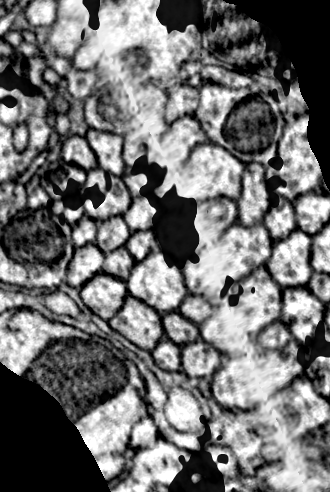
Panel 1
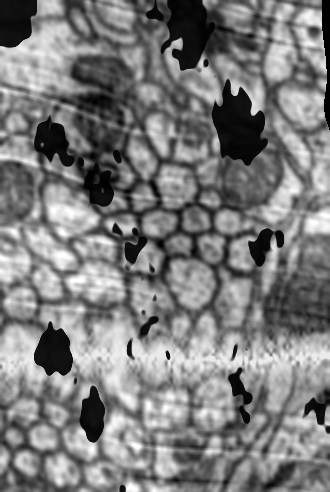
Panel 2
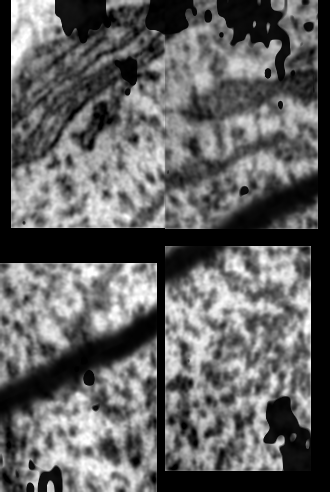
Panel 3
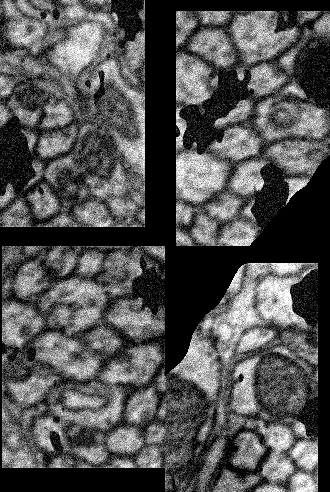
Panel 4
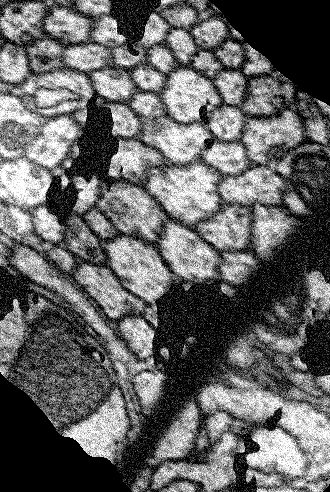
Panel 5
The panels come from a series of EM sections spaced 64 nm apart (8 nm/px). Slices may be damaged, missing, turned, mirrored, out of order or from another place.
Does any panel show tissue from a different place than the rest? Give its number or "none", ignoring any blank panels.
3

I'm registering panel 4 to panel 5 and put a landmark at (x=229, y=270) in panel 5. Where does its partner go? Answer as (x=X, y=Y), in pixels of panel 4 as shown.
(x=6, y=219)

